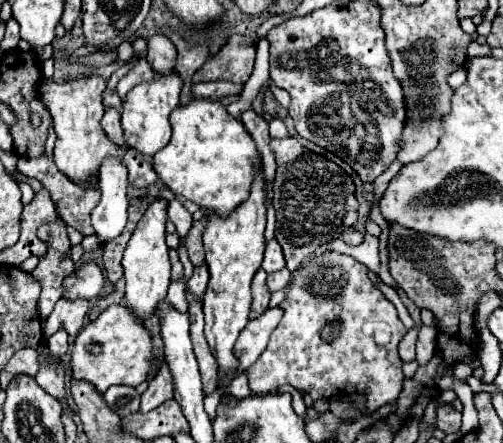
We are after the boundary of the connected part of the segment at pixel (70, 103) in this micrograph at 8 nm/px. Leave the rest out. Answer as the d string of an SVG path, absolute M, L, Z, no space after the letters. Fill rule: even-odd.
M99 75L77 77L73 81L55 81L45 79L41 85L41 101L53 117L57 141L55 141L55 165L71 181L83 185L91 177L99 175L101 159L117 153L117 143L107 139L101 129L101 117L105 109L101 107L101 93L105 91L107 81Z

